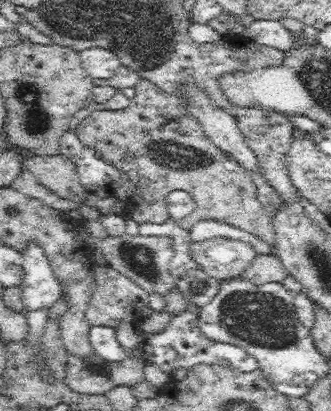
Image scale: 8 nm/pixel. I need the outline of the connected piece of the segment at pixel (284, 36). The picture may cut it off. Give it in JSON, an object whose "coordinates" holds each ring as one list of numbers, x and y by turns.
{"coordinates":[[255,20,245,27,243,35,249,37,255,44,269,46,281,51,292,46,290,33,280,21]]}

